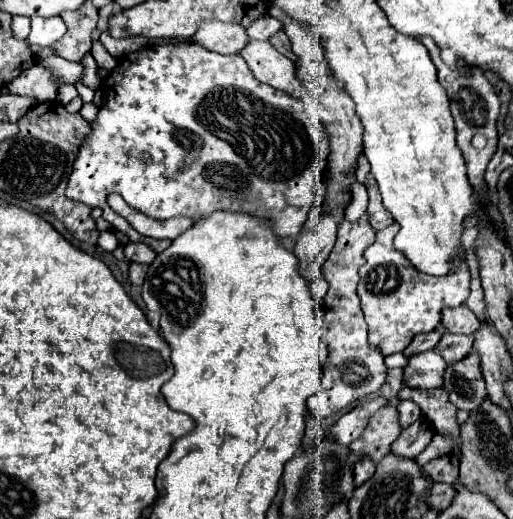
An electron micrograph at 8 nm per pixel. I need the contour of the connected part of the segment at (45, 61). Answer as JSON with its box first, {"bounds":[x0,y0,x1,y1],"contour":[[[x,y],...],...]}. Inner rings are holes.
{"bounds":[37,56,83,86],"contour":[[[49,56],[49,58],[39,58],[37,64],[53,74],[53,80],[57,86],[63,84],[75,84],[83,76],[83,64],[81,62],[67,62],[59,56]]]}

